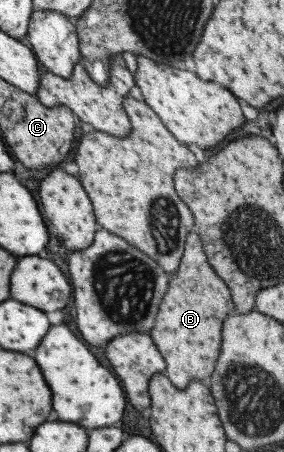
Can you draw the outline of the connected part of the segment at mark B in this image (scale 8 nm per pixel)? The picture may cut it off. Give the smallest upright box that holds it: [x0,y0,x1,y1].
[149,232,235,390]

